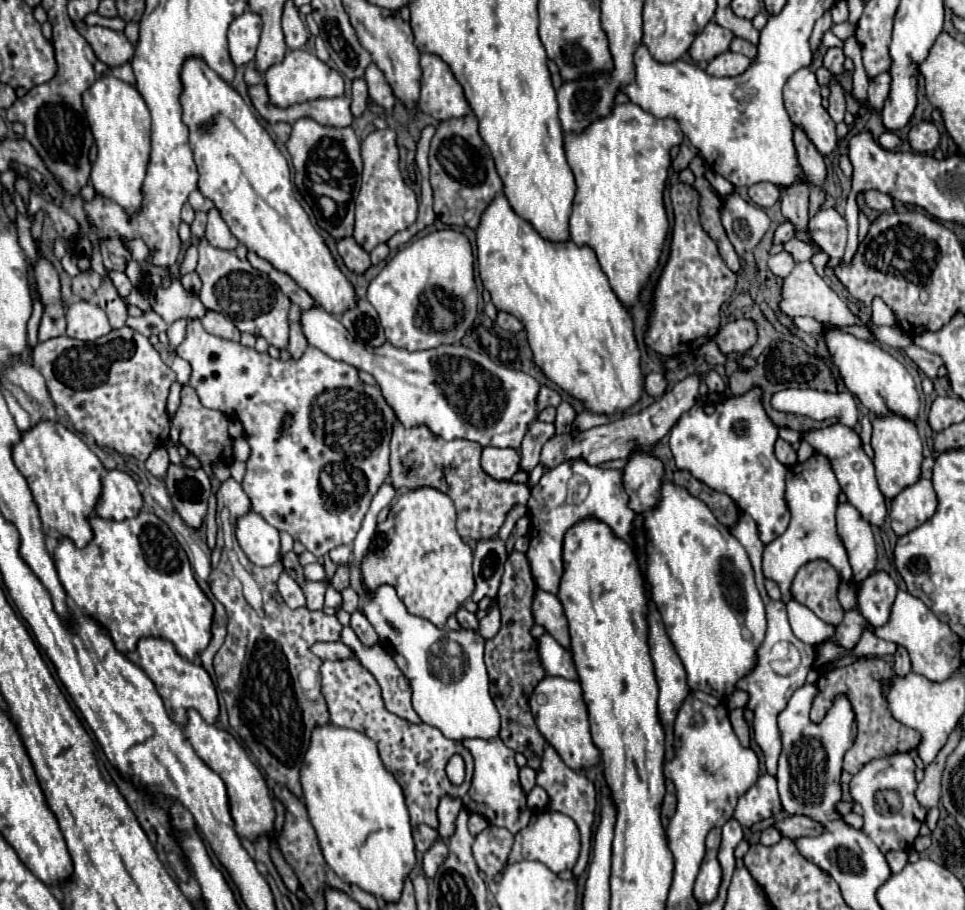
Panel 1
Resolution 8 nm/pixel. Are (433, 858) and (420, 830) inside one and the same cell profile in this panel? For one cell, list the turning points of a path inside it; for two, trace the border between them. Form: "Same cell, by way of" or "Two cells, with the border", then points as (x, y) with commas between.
Two cells, with the border (424, 854), (425, 851), (427, 851), (427, 849), (429, 849), (429, 847), (438, 838), (440, 838)

